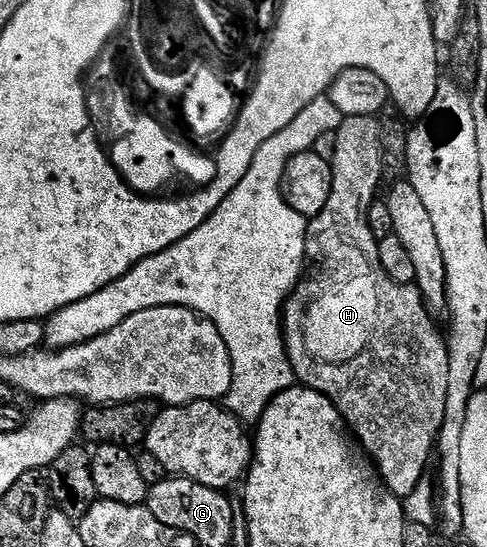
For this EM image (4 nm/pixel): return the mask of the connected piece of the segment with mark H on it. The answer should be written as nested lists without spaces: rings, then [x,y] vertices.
[[[351,116],[342,117],[341,126],[335,136],[335,156],[333,157],[333,179],[331,180],[331,196],[327,196],[327,204],[323,212],[308,219],[305,228],[305,256],[311,265],[304,271],[292,294],[285,302],[283,311],[283,329],[285,331],[285,351],[293,369],[293,377],[300,385],[310,386],[315,392],[327,396],[331,404],[341,413],[344,425],[351,431],[362,450],[369,455],[377,472],[385,481],[385,486],[399,499],[407,499],[422,485],[421,477],[429,466],[437,444],[437,433],[441,430],[443,416],[447,412],[447,368],[449,367],[449,343],[446,335],[437,326],[433,326],[434,315],[425,306],[425,298],[418,292],[416,285],[404,286],[395,284],[387,272],[383,272],[383,264],[379,264],[378,239],[371,232],[371,224],[367,220],[369,203],[378,197],[377,189],[383,179],[381,164],[381,126],[376,117]]]

